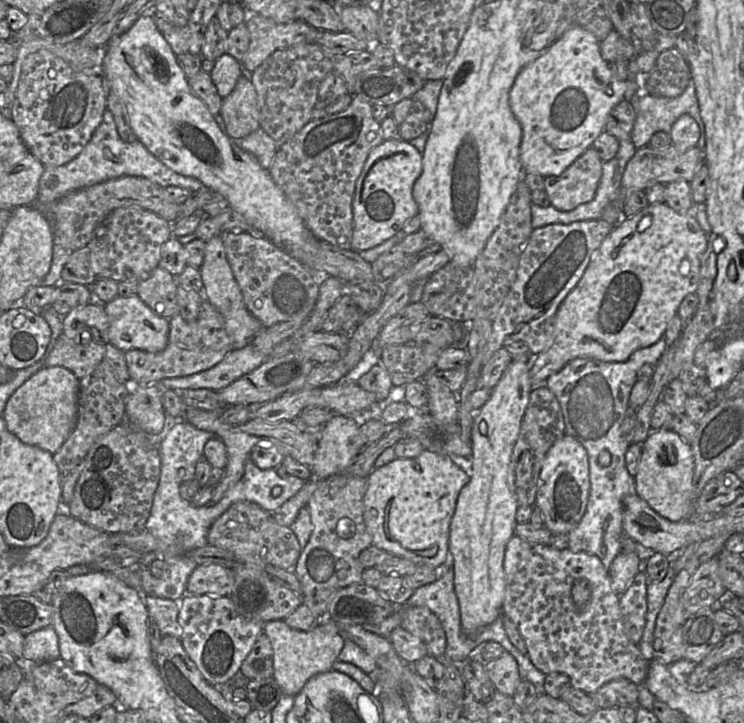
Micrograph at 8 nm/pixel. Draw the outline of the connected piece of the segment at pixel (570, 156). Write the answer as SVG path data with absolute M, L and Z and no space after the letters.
M571 28L516 77L509 93L509 105L522 127L520 161L524 173L536 173L543 177L559 176L605 130L608 115L614 106L622 100L633 100L641 93L642 75L630 76L626 81L618 80L602 58L599 43L584 28Z

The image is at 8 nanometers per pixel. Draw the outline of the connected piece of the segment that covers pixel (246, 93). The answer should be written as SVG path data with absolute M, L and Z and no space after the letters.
M240 76L233 91L222 99L220 116L225 133L233 140L242 139L260 128L256 90L245 76Z

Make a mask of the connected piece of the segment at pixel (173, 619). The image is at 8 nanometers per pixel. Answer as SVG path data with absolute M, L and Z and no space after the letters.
M151 595L146 597L145 605L150 618L158 625L163 636L170 635L181 638L182 628L178 621L180 603L181 600L159 598Z

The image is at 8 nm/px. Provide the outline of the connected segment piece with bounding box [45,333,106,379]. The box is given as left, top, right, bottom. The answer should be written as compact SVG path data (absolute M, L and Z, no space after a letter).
M62 333L45 360L45 367L65 367L81 379L90 374L105 359L105 355L106 344L92 341L76 343Z

